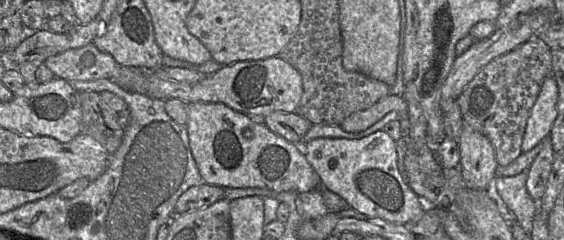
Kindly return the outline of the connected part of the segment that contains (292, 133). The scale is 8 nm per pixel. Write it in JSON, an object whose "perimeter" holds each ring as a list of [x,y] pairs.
{"perimeter":[[[272,112],[263,123],[270,131],[293,144],[301,141],[312,126],[311,122],[295,112]]]}

